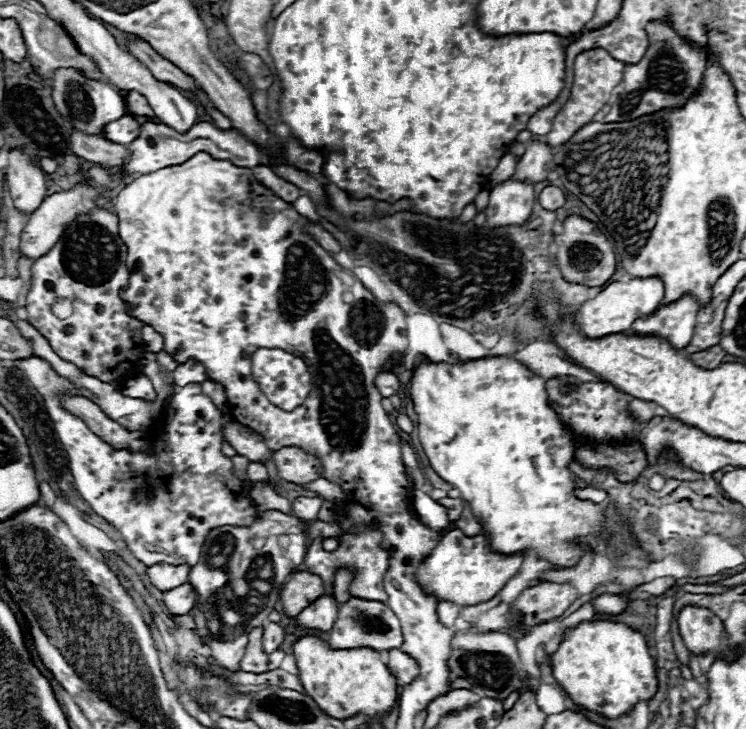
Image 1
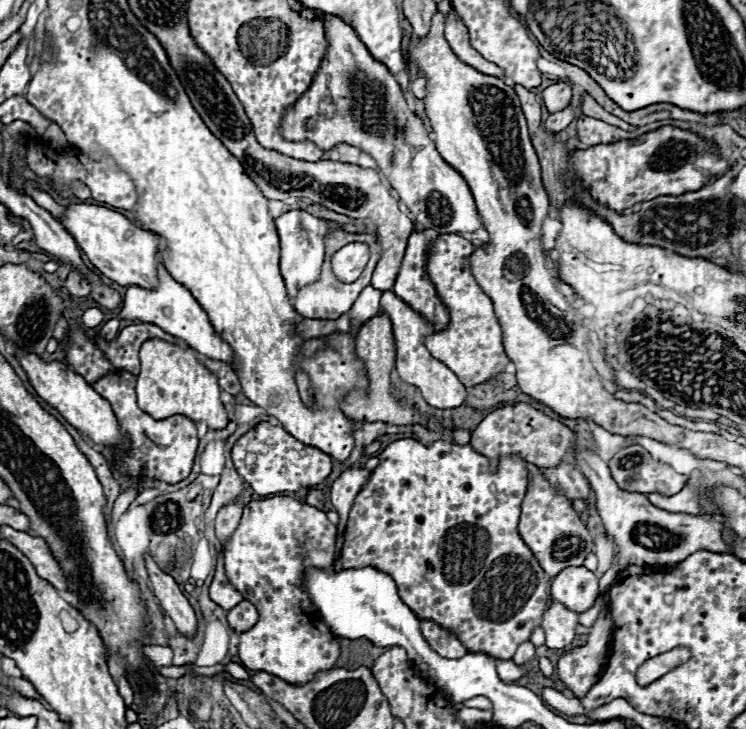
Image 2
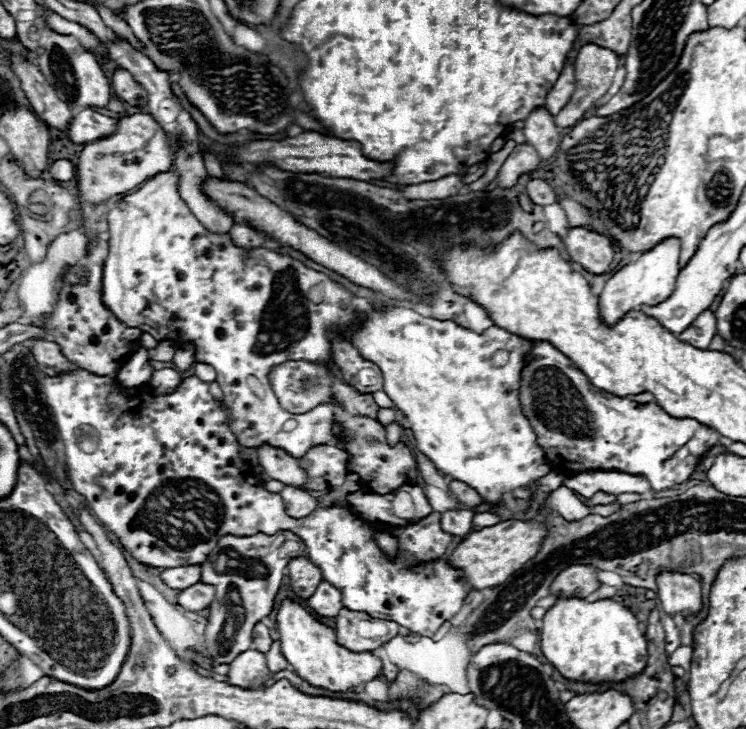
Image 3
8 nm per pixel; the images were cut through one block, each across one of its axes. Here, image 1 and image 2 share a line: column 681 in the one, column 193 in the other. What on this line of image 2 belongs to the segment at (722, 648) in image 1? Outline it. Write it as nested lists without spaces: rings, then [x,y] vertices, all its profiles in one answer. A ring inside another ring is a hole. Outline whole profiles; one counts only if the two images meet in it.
[[[144,554],[144,560],[146,560],[148,578],[154,588],[154,596],[160,600],[160,606],[174,620],[178,632],[192,636],[196,632],[196,614],[188,604],[186,596],[180,592],[174,578],[156,566],[152,554]]]

